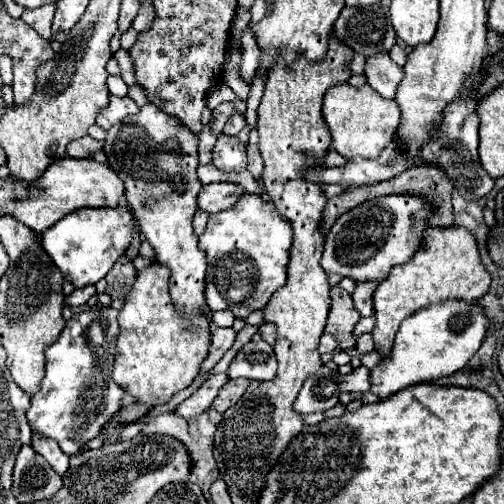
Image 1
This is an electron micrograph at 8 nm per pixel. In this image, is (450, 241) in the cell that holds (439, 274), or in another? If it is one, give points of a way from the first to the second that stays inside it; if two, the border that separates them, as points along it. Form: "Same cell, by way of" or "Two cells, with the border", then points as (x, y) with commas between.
Same cell, by way of (455, 258)

